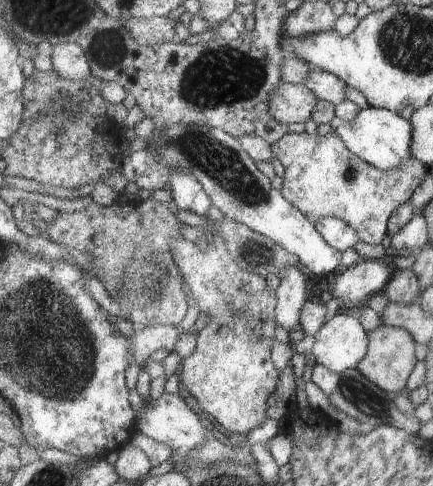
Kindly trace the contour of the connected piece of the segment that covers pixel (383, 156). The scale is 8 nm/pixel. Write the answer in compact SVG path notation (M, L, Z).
M371 106L364 109L356 119L350 122L336 117L332 121L332 127L336 133L340 133L340 138L347 143L351 153L377 169L391 171L404 166L405 162L413 157L415 126L402 115L391 110Z

